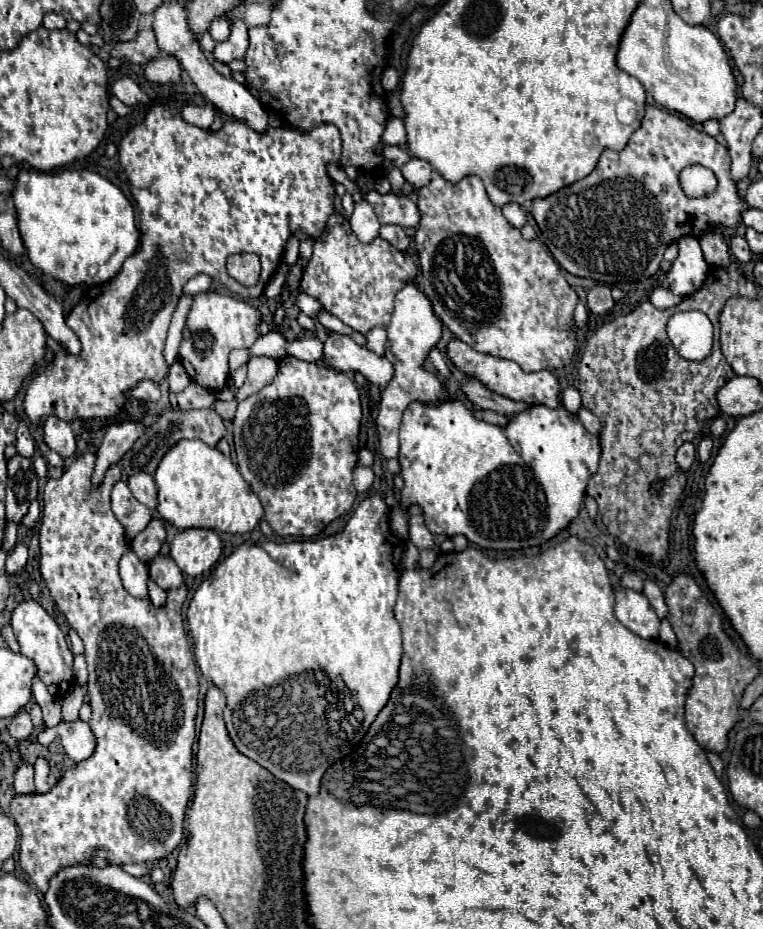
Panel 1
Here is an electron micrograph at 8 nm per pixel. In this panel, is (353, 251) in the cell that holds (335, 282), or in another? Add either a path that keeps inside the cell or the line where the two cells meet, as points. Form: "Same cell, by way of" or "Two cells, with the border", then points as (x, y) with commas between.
Same cell, by way of (338, 258)

